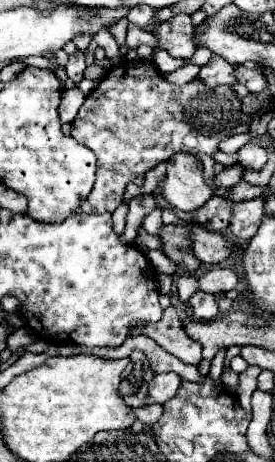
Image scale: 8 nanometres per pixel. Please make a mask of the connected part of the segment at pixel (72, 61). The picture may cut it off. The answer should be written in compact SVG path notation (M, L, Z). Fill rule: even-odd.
M77 51L77 53L73 53L71 57L69 57L69 61L67 61L67 65L65 65L65 69L67 69L67 75L75 81L75 83L79 83L81 79L83 79L83 71L85 71L85 55L83 55L83 51Z

